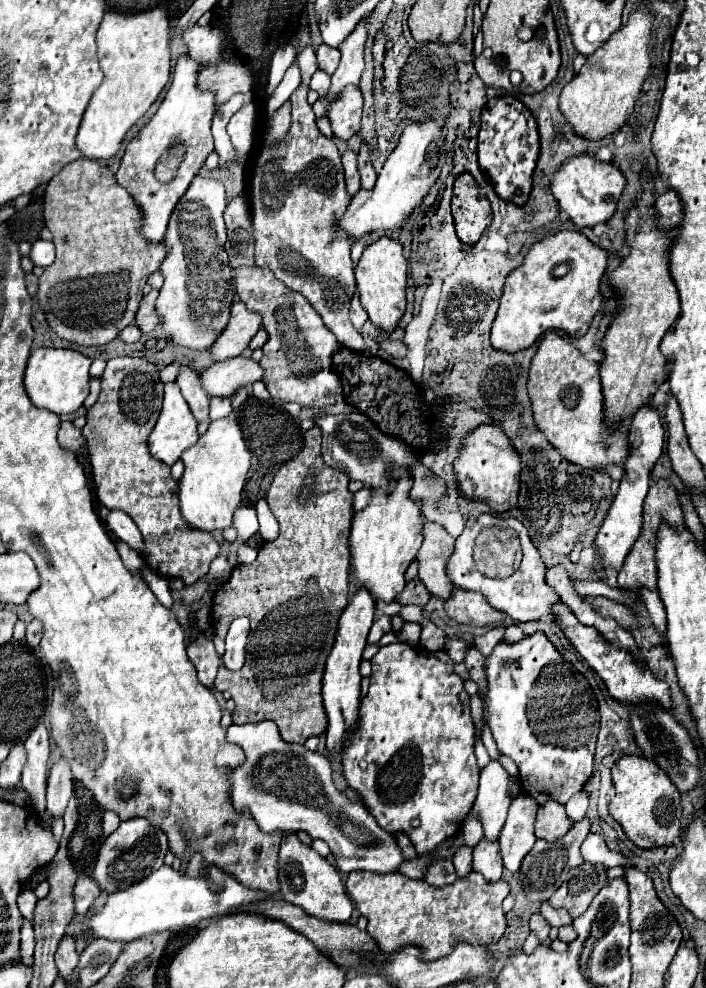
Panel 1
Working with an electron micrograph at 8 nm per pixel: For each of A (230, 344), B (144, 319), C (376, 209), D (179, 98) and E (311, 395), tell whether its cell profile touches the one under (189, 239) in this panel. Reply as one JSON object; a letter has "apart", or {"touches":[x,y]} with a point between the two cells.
{"A":{"touches":[224,328]},"B":{"touches":[154,309]},"C":"apart","D":{"touches":[176,204]},"E":{"touches":[233,282]}}

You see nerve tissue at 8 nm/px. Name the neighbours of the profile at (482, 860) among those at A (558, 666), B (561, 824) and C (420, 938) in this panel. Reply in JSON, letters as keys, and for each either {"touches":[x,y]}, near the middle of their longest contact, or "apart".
{"A":"apart","B":"apart","C":{"touches":[484,876]}}

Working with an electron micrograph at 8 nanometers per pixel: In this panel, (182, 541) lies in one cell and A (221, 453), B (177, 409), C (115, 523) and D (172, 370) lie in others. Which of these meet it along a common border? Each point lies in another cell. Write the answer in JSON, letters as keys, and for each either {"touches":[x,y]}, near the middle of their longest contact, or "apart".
{"A":{"touches":[184,517]},"B":{"touches":[152,430]},"C":{"touches":[134,523]},"D":{"touches":[158,378]}}

